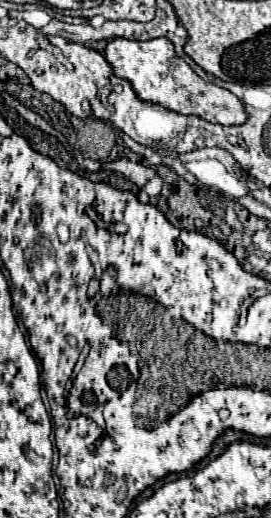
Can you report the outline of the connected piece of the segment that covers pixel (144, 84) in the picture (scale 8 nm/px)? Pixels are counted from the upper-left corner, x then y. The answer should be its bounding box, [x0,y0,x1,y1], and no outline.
[104,37,248,125]

